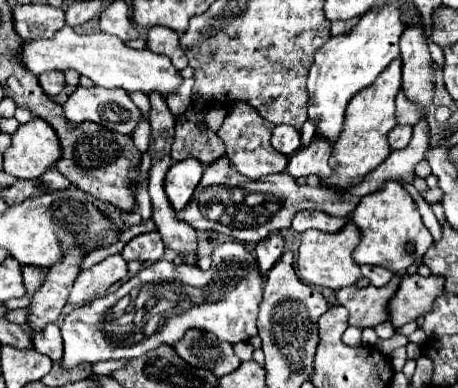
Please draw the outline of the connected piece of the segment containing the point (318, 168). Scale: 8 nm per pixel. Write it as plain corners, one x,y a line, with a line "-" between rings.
314,138
308,148
300,148
290,158
288,174
292,174
294,178
316,174
316,176
328,180
334,172
328,162
330,156
332,156
332,148
328,146
328,142
316,142
316,138

